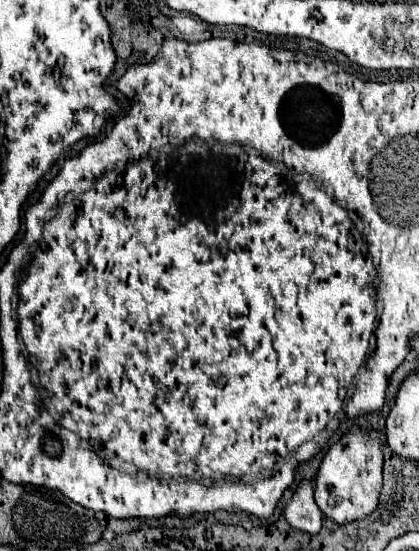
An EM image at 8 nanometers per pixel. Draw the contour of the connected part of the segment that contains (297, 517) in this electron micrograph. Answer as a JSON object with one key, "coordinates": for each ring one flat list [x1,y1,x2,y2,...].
{"coordinates":[[304,481,304,487,298,489,284,507,284,519,292,529,298,529,308,535,316,535,322,527,322,511,314,501,314,487,310,481]]}

